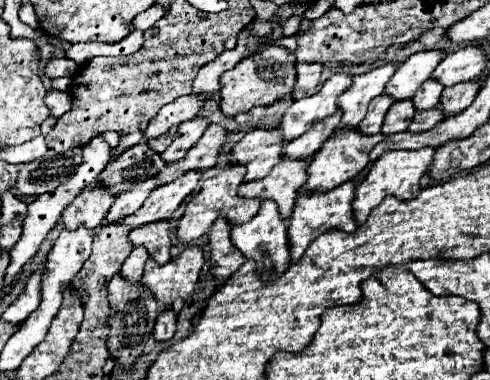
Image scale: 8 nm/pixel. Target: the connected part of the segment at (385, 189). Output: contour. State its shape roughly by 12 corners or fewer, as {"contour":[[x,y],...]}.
{"contour":[[434,149],[390,151],[356,187],[354,219],[362,225],[386,197],[420,193]]}

